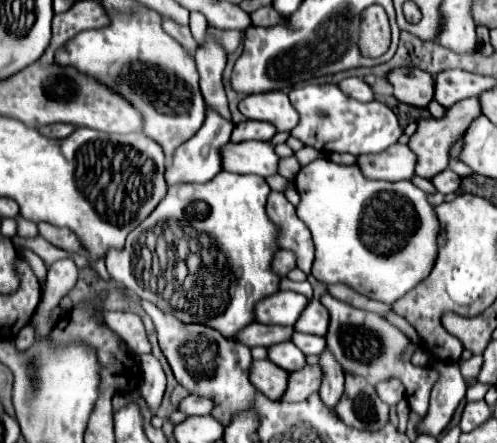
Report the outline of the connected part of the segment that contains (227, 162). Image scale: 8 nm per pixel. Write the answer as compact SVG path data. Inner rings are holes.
M227 142L221 148L221 168L235 174L257 174L257 176L271 176L277 172L279 158L273 152L273 146L269 142Z

